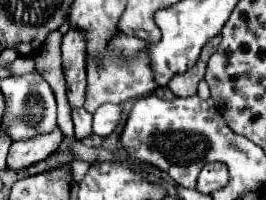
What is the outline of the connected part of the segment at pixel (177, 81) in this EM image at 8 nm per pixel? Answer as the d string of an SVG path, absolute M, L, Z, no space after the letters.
M216 35L212 41L208 41L208 45L204 45L204 49L202 49L202 53L200 53L200 57L198 57L198 61L196 61L196 65L192 69L188 69L182 75L176 75L168 83L168 87L172 89L174 95L178 95L178 97L192 97L192 95L196 95L198 81L204 77L206 63L212 57L212 53L218 49L218 45L220 45L220 35Z

